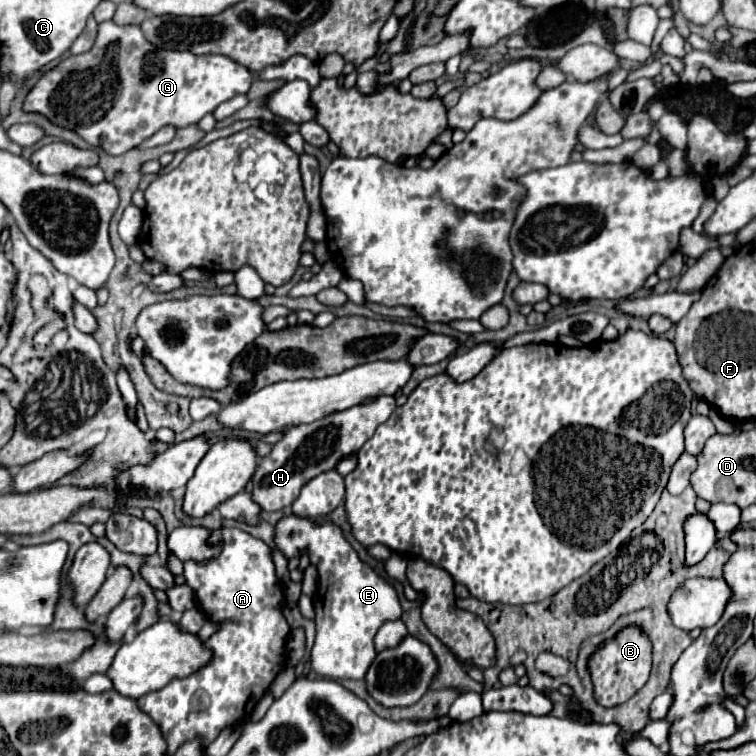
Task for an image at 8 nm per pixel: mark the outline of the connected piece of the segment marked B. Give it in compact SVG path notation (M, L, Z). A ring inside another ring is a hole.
M639 625L623 627L613 639L601 643L587 661L593 681L593 697L601 707L617 707L631 699L649 679L651 673L651 639Z

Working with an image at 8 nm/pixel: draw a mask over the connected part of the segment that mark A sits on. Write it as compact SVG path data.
M237 527L213 531L211 541L219 539L225 541L219 557L205 565L187 561L183 573L207 619L223 623L223 627L207 639L207 647L215 653L211 663L185 679L175 679L163 689L137 699L137 705L161 727L169 755L193 737L203 737L203 745L207 747L227 725L247 721L271 681L285 667L283 645L289 635L289 625L281 613L285 597L275 575L271 549L261 539Z

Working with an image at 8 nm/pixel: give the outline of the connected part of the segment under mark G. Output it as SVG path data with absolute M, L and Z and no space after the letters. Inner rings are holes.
M103 21L91 51L71 55L47 71L25 95L23 111L39 113L51 123L75 131L107 155L139 147L165 125L195 125L203 115L251 87L247 67L225 55L193 55L147 43L139 25Z

